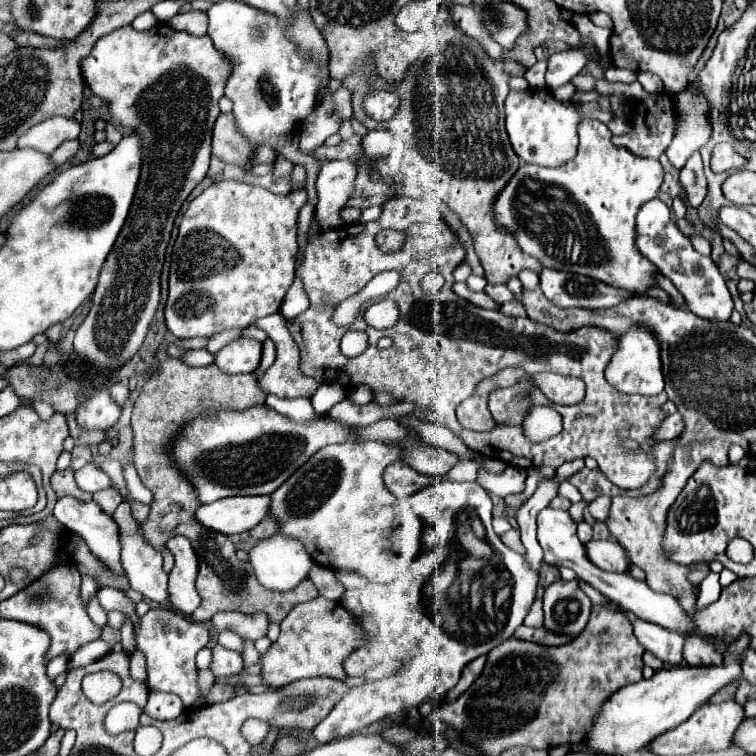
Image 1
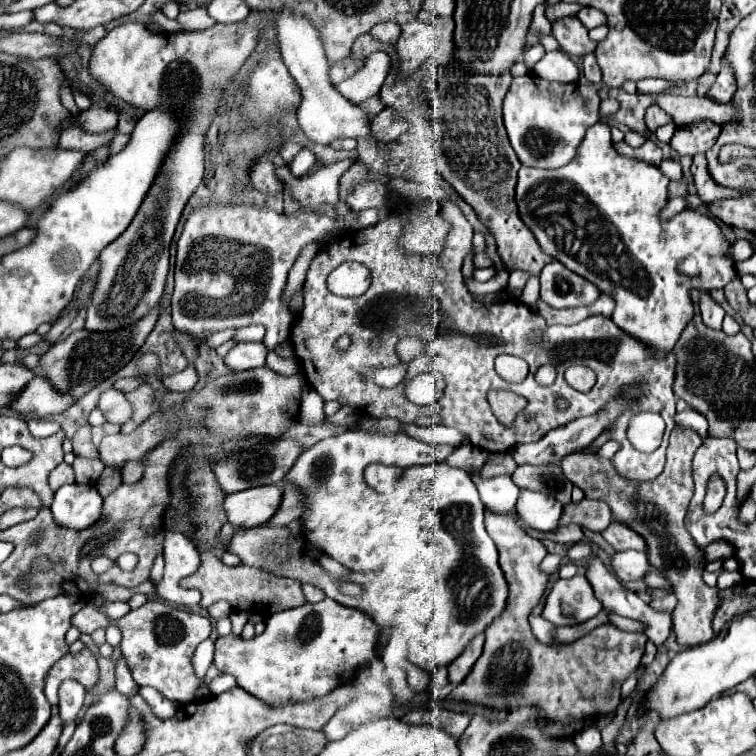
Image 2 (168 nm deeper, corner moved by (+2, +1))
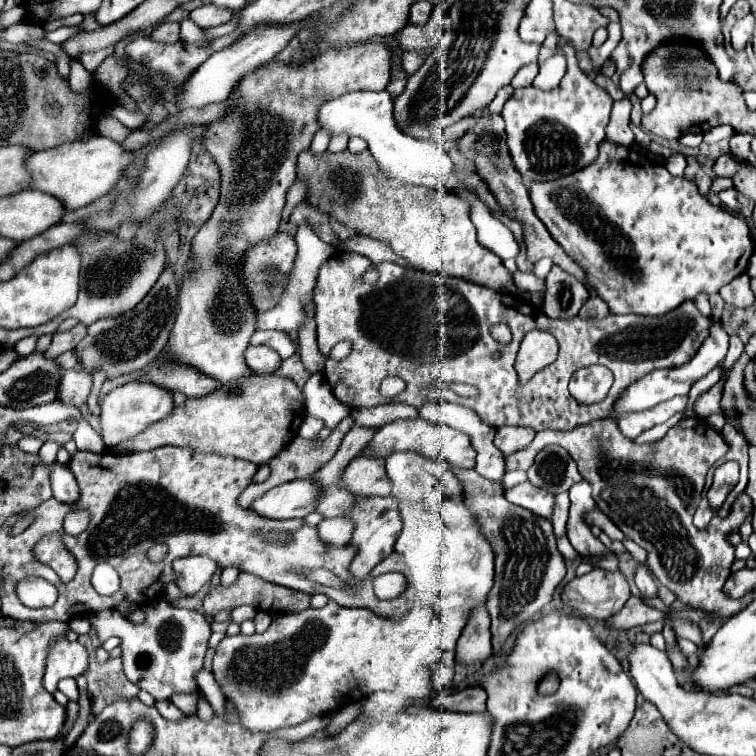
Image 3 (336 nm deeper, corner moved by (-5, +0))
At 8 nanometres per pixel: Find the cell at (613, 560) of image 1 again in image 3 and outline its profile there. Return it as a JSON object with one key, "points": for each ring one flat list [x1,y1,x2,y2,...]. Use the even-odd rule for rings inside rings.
{"points":[[645,565,637,567,637,571,635,571,635,583,637,583,637,587,639,587,643,597,649,597,649,599,657,597,657,583,655,583,653,575,647,571]]}

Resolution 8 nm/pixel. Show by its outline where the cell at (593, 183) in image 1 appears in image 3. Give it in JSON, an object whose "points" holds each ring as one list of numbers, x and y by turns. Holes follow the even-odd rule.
{"points":[[609,141,603,143,599,159,591,167,555,179,555,183,533,183,529,197,551,237,583,267,611,313,665,315,701,291,717,293,719,287,745,273,749,257,755,253,755,241,739,213,709,203,693,181,671,175,665,165,649,161,641,151]]}

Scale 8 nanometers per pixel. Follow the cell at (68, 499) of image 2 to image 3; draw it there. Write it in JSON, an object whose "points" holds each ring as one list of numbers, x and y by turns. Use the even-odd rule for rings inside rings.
{"points":[[55,461,51,469,51,485,53,497,61,503,75,503,79,499,79,487,71,469,59,461]]}

